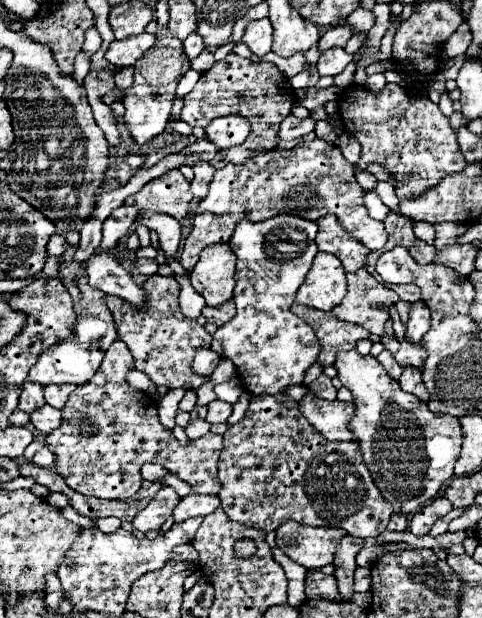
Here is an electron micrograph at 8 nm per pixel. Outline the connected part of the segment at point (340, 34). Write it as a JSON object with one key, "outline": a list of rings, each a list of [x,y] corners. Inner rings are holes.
{"outline":[[[348,24],[328,28],[328,30],[326,30],[326,34],[320,38],[320,50],[324,52],[326,48],[334,48],[334,46],[344,48],[344,46],[346,46],[346,42],[350,40],[350,36],[352,36],[352,28],[350,28]]]}

